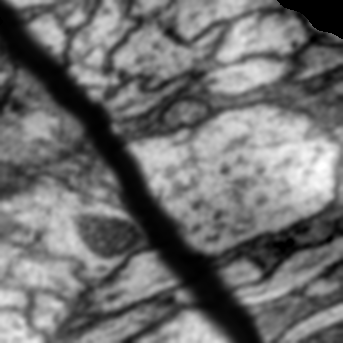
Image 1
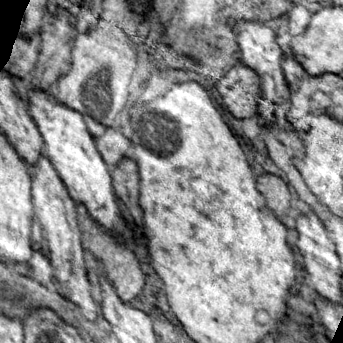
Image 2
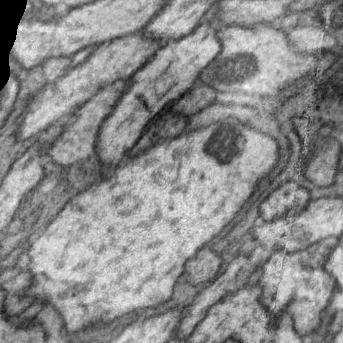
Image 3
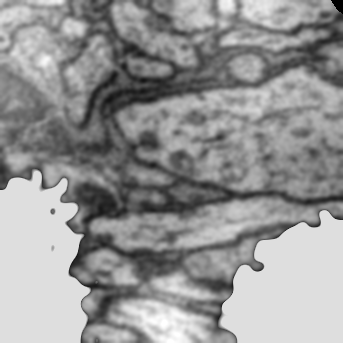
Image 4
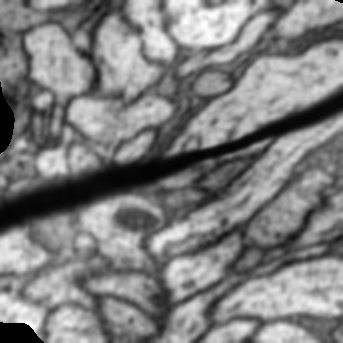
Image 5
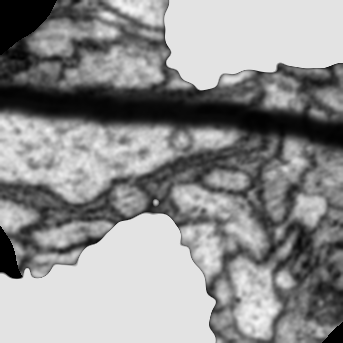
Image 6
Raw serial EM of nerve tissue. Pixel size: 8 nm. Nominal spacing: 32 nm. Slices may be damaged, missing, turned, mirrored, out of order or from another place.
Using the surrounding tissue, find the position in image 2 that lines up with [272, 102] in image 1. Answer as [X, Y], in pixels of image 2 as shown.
[289, 273]

